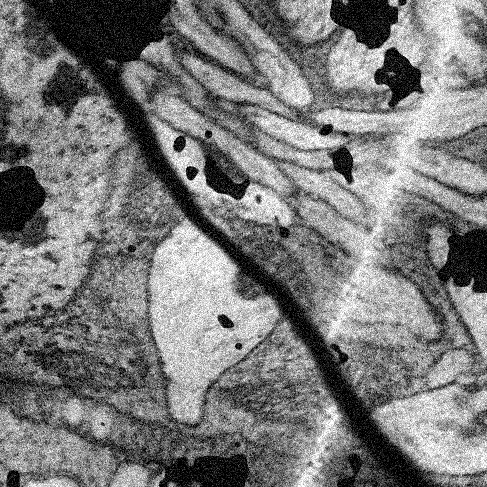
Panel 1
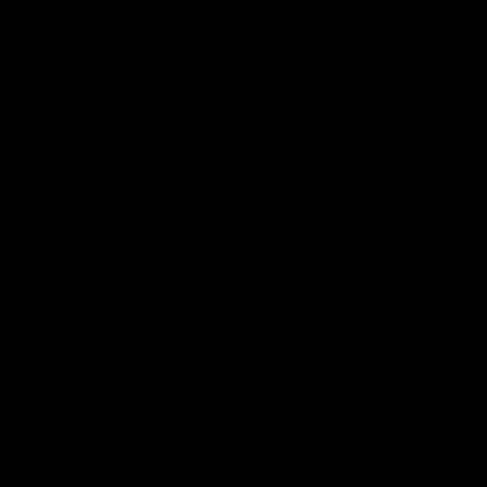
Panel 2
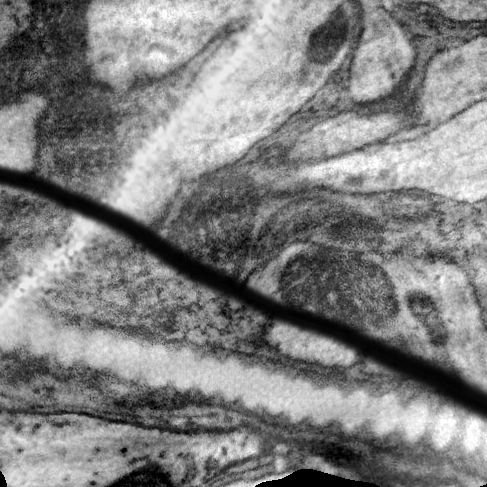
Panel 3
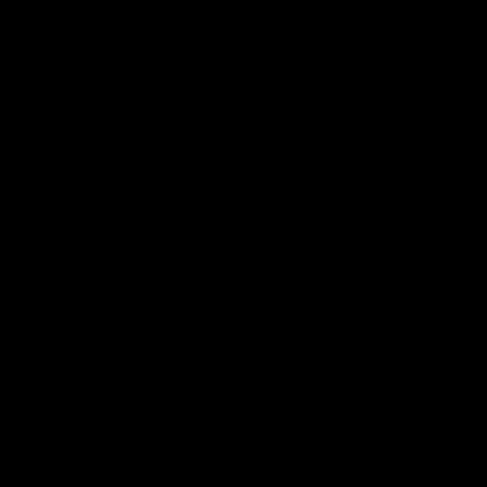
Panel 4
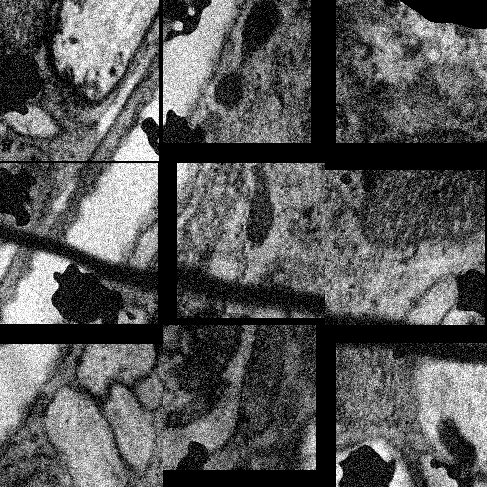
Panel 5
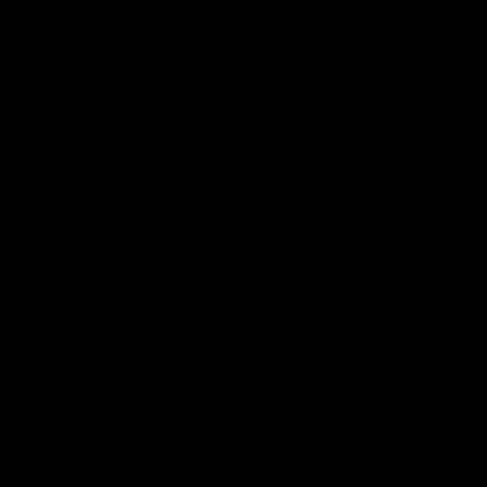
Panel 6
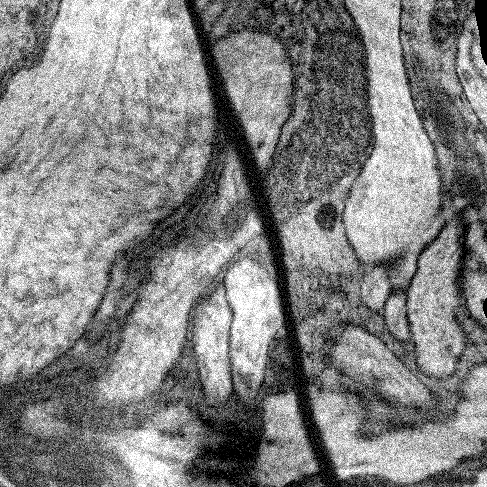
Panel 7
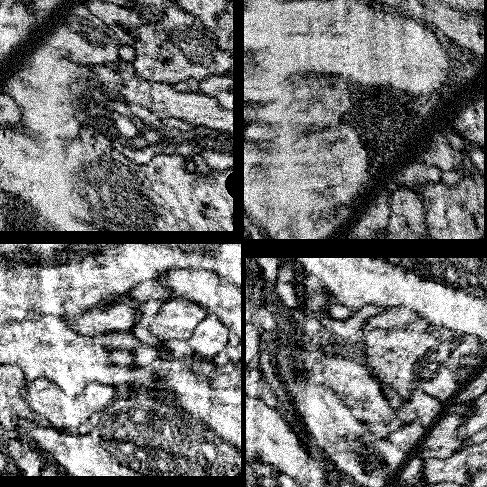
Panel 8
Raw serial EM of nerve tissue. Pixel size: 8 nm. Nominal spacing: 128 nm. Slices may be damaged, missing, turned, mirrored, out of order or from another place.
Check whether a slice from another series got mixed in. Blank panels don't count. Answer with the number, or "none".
8

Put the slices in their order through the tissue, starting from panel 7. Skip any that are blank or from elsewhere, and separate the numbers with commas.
7, 3, 5, 1

